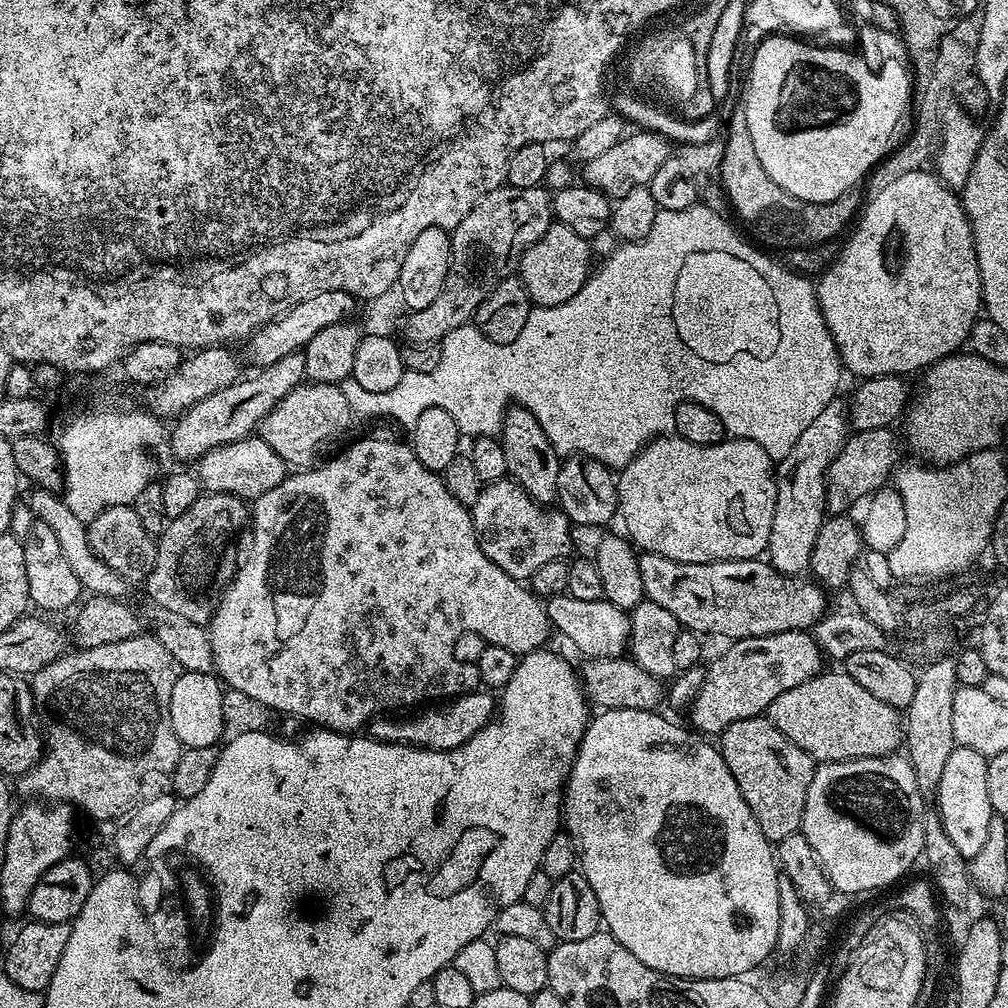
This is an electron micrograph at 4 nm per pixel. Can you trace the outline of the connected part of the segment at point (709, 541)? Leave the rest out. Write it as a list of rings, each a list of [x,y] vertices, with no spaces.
[[[665,434],[649,440],[636,456],[633,456],[624,468],[619,469],[616,481],[616,503],[619,519],[624,519],[623,531],[637,549],[647,553],[656,553],[680,563],[713,563],[715,560],[754,560],[765,555],[770,526],[774,522],[774,502],[776,501],[776,473],[772,457],[753,440],[737,440],[725,438],[719,444],[702,446],[694,442],[686,442],[681,436]]]

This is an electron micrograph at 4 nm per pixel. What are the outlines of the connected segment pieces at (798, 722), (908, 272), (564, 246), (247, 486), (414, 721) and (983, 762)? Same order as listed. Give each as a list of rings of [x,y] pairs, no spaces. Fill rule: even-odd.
[[[822,670],[806,682],[798,682],[798,686],[778,694],[778,698],[770,702],[766,716],[794,746],[806,750],[816,762],[891,756],[904,739],[902,716],[897,708],[858,686],[843,670]]]
[[[917,170],[915,172],[901,171],[901,176],[893,178],[889,184],[884,184],[872,196],[872,201],[863,205],[854,227],[852,237],[844,244],[844,249],[836,256],[832,265],[825,267],[815,281],[816,297],[820,303],[822,314],[826,318],[826,326],[834,338],[834,346],[840,355],[840,363],[856,375],[856,378],[869,376],[904,376],[908,372],[919,373],[929,364],[938,362],[946,356],[953,355],[968,344],[968,335],[974,322],[981,315],[982,301],[980,299],[980,275],[976,251],[972,242],[972,227],[968,215],[964,212],[961,197],[949,188],[935,171]]]
[[[553,222],[529,248],[523,249],[519,257],[521,260],[518,275],[533,305],[541,308],[558,306],[574,298],[574,294],[582,290],[594,268],[590,245],[592,244],[588,238],[579,236],[570,226]]]
[[[253,434],[210,449],[199,458],[194,471],[208,492],[229,492],[241,498],[255,498],[283,482],[286,465],[259,434]]]
[[[491,691],[467,692],[465,696],[433,703],[417,711],[420,712],[417,716],[408,716],[405,720],[388,720],[392,718],[381,714],[376,719],[368,721],[366,732],[374,740],[390,740],[394,744],[415,744],[418,748],[433,748],[439,752],[445,752],[450,748],[465,744],[479,728],[488,724],[497,704],[497,697]]]
[[[958,746],[952,751],[946,766],[942,769],[942,782],[938,782],[938,811],[944,819],[950,838],[954,838],[954,846],[958,846],[958,854],[965,858],[974,857],[985,845],[990,820],[994,815],[990,806],[990,793],[986,790],[987,769],[987,756],[978,754],[978,750]]]

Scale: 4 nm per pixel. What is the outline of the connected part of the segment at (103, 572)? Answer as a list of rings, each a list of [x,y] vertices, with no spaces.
[[[37,486],[31,490],[33,492],[26,496],[30,510],[33,512],[36,520],[46,522],[50,526],[50,530],[54,530],[55,536],[58,537],[58,543],[62,545],[62,555],[66,558],[66,562],[70,562],[70,570],[74,570],[74,578],[78,578],[81,589],[85,593],[92,592],[88,594],[91,594],[93,597],[127,597],[129,581],[108,566],[101,556],[96,555],[88,541],[87,523],[80,521],[77,515],[70,510],[63,495]]]

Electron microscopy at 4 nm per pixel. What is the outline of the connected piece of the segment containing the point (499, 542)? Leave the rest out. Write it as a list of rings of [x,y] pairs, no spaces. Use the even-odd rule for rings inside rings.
[[[511,478],[485,483],[470,508],[472,525],[486,558],[521,582],[531,578],[538,566],[569,555],[573,525],[563,512],[552,510],[539,504]]]

